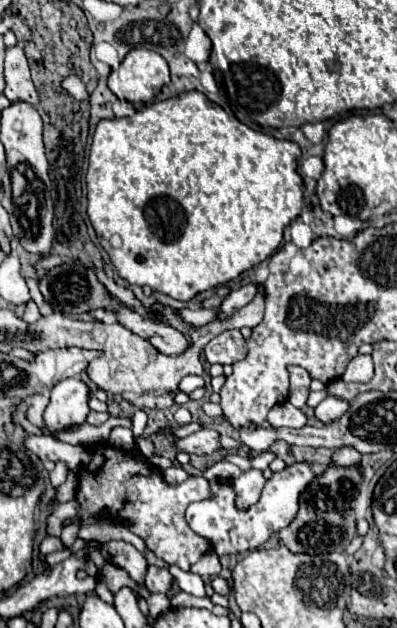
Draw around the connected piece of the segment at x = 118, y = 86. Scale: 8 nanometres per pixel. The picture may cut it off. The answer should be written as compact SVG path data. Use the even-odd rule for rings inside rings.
M135 48L131 50L118 69L111 72L108 78L108 87L116 95L119 104L113 105L115 118L129 117L135 114L135 104L149 102L155 94L161 92L161 88L169 84L169 66L165 58L157 52Z

